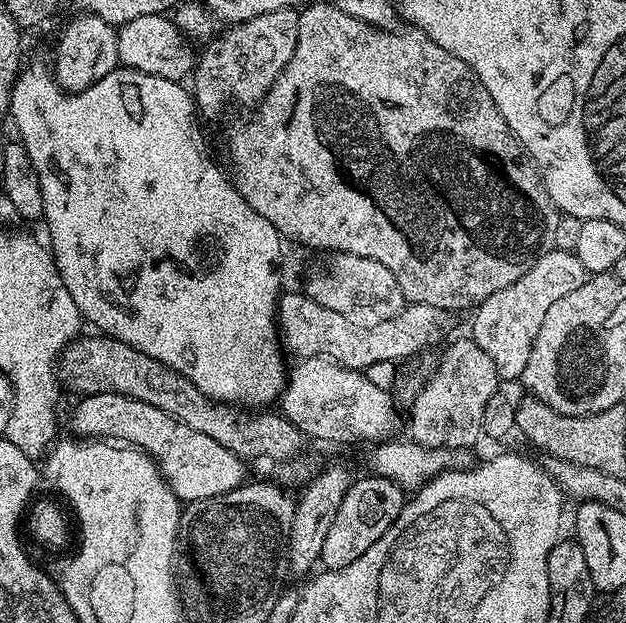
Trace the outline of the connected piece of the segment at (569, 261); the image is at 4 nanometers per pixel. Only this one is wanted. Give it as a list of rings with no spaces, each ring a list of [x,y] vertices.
[[[554,247],[544,253],[522,277],[515,279],[511,287],[495,291],[495,295],[476,306],[472,314],[471,340],[487,353],[501,381],[521,378],[523,367],[527,365],[527,355],[535,343],[535,335],[539,335],[539,327],[543,327],[543,315],[547,315],[547,307],[551,307],[555,299],[563,299],[563,295],[575,291],[575,287],[583,287],[586,280],[585,268],[583,263],[579,263],[576,253]]]

